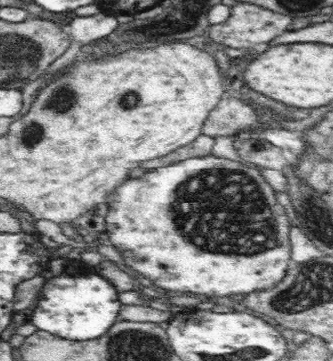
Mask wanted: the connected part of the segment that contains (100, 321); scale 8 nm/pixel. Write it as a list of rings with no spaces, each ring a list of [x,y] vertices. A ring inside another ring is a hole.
[[[90,273],[76,277],[60,275],[45,282],[43,286],[42,299],[34,309],[32,324],[39,330],[72,341],[86,341],[104,335],[116,323],[116,315],[123,304],[118,297],[119,291],[100,274]]]

